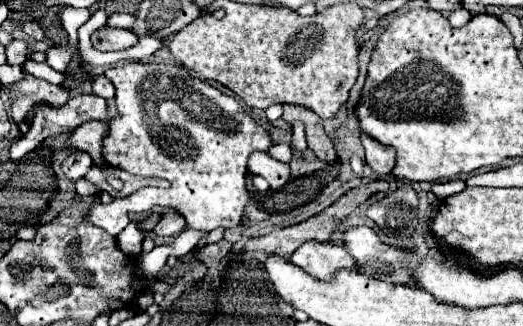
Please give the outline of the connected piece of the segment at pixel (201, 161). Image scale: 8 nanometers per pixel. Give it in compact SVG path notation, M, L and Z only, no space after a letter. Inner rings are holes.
M127 62L125 66L107 68L105 76L111 80L117 92L117 116L109 122L109 134L103 140L105 160L133 174L161 176L171 182L171 188L139 188L125 198L113 200L113 204L95 204L89 216L91 224L99 224L101 228L107 228L109 234L117 236L129 224L127 212L147 212L153 206L171 206L185 216L187 228L205 232L219 226L235 228L241 222L243 208L249 202L245 179L247 161L255 150L267 152L273 146L271 134L241 108L241 102L235 96L225 94L205 80L193 78L179 66Z

